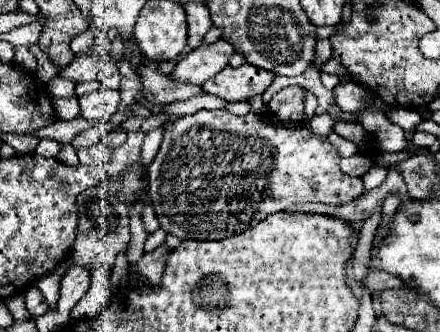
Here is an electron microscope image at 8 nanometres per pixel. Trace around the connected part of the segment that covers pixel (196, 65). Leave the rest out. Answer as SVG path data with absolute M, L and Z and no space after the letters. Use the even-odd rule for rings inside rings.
M217 40L211 46L199 46L177 62L171 72L171 78L181 84L201 86L205 80L213 78L227 66L233 52L235 50L231 48L231 44L223 40Z

